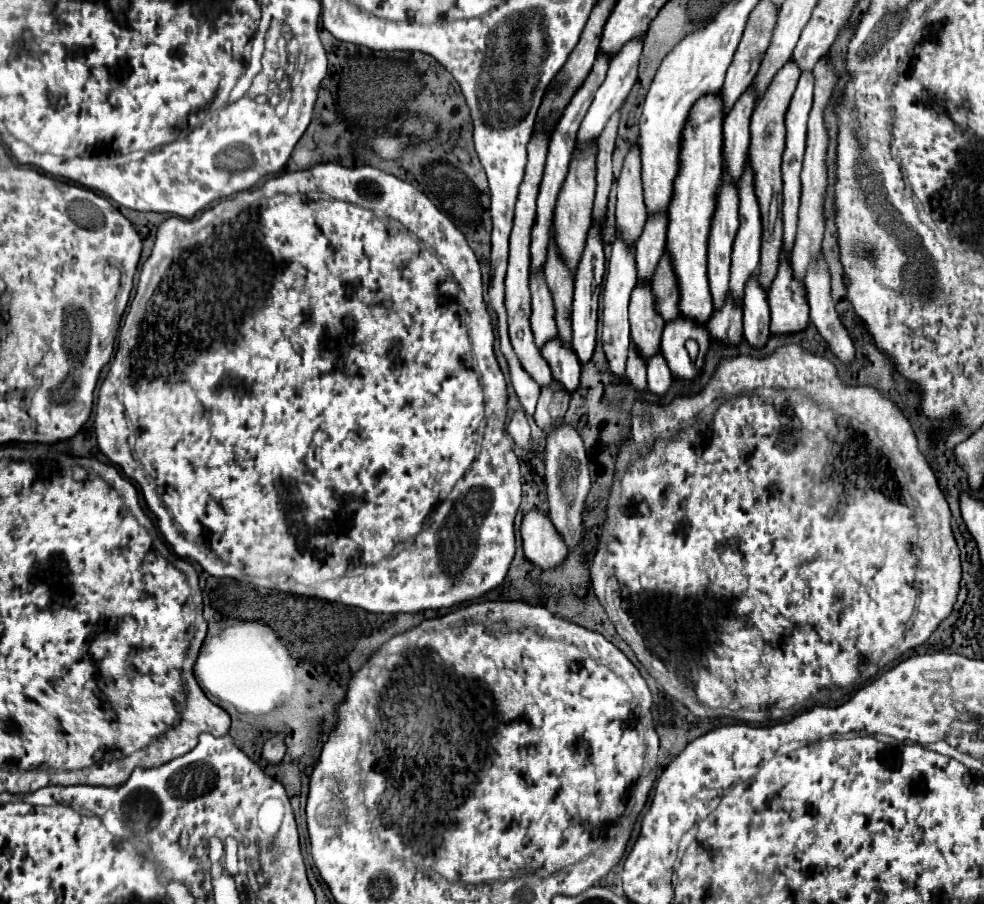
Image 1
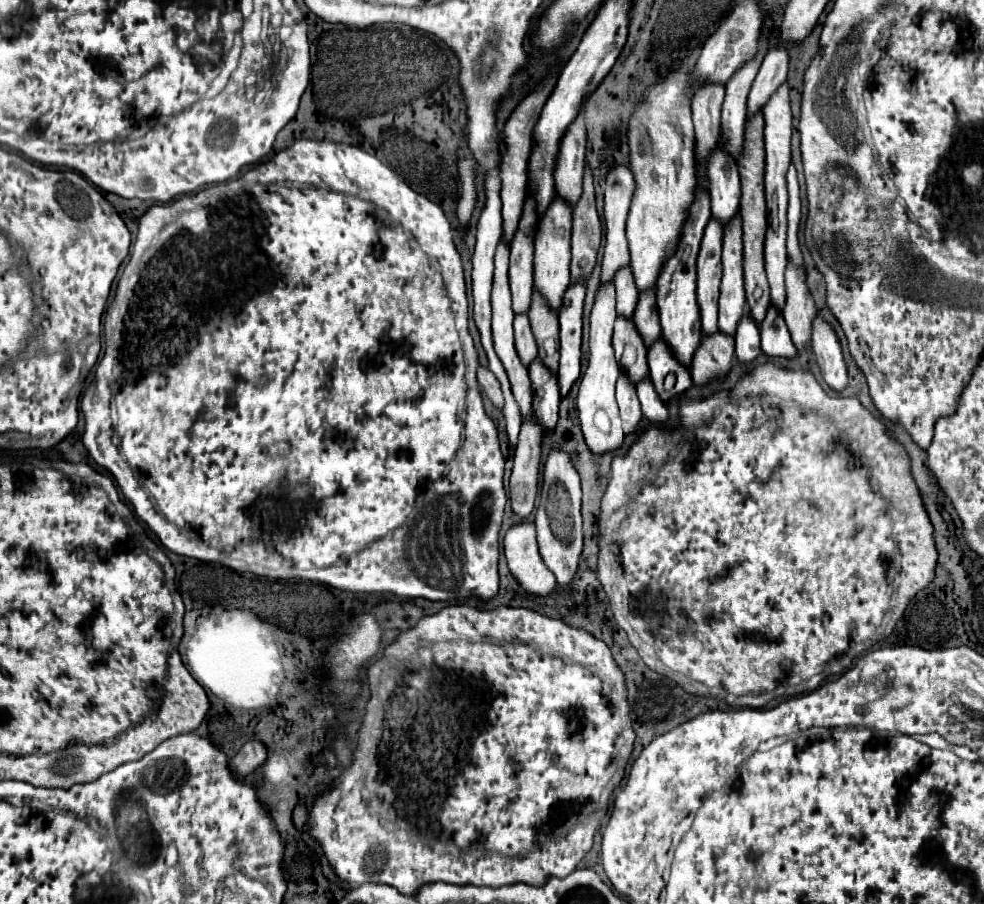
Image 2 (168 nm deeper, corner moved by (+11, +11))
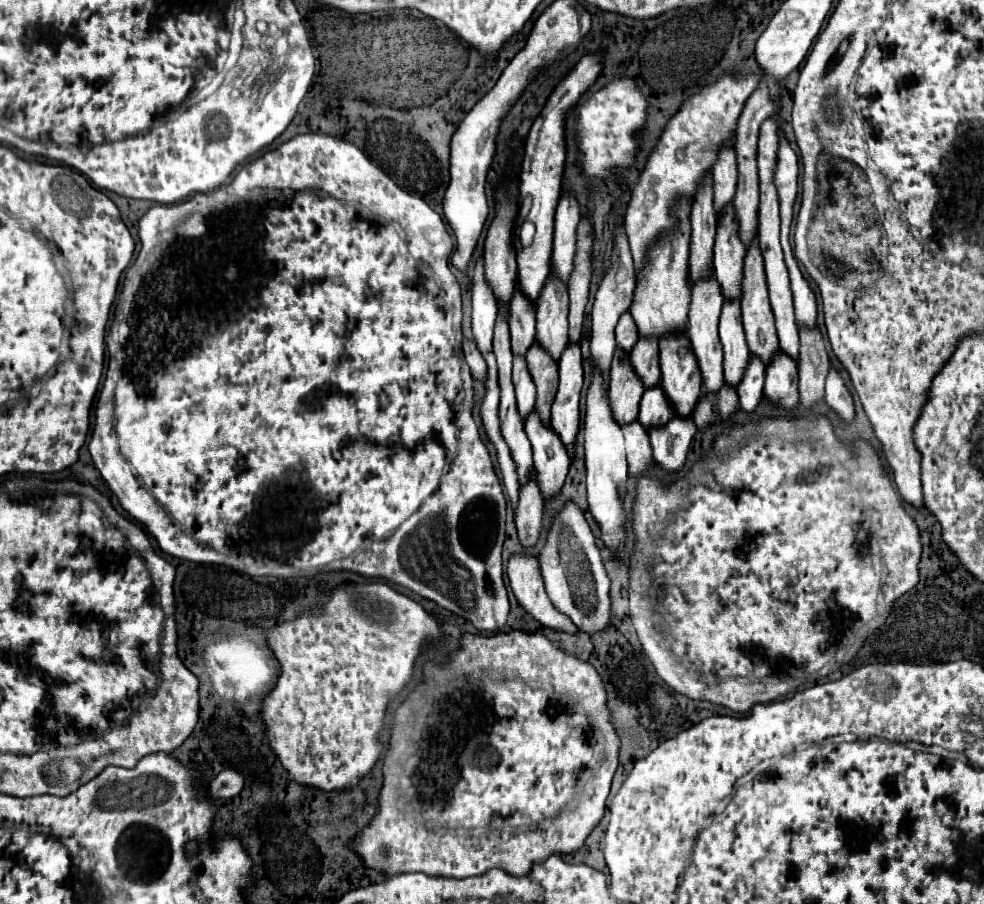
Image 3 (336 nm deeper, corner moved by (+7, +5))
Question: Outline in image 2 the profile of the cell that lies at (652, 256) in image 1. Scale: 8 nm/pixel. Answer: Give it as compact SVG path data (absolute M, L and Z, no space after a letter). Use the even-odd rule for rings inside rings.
M625 267L615 277L615 311L617 311L617 317L631 319L635 305L637 305L637 297L639 297L639 293L637 293L637 287L633 283L631 269Z

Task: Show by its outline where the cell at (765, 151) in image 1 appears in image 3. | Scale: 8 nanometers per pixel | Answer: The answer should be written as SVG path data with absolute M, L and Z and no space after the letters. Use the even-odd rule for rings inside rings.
M755 237L747 249L745 255L747 261L747 277L743 277L743 297L741 297L741 315L743 315L743 327L745 327L745 337L747 337L747 345L749 351L757 357L763 359L763 363L767 365L773 357L773 353L779 347L777 341L777 333L775 333L775 321L773 321L773 311L771 311L771 303L769 303L769 295L767 295L767 279L765 279L765 263L763 263L763 255L759 249L759 239Z

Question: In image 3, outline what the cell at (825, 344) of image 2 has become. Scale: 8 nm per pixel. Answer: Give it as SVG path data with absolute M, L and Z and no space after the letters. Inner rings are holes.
M831 365L827 373L825 383L825 401L833 411L837 411L845 421L853 419L853 397L845 385L845 379L839 375L839 371Z

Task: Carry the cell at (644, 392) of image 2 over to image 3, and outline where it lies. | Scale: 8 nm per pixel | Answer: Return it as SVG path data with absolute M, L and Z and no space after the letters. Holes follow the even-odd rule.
M671 419L665 427L649 427L653 459L667 471L679 471L697 427L693 419Z

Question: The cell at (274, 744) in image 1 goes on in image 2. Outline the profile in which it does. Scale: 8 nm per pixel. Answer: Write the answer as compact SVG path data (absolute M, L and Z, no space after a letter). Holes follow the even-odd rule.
M259 741L245 743L235 757L229 759L229 769L235 777L245 779L249 773L253 773L259 765L263 765L267 759L267 749Z

